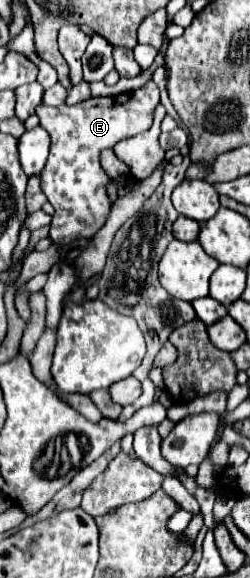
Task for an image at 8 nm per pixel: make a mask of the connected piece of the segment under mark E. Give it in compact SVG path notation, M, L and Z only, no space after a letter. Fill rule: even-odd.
M150 80L130 94L118 94L116 98L88 98L76 106L44 106L36 108L40 116L40 126L48 130L52 138L50 156L42 170L42 190L48 202L54 206L50 222L50 238L54 244L70 244L78 238L90 238L96 228L104 224L110 212L110 198L106 194L106 184L110 178L100 166L100 152L104 148L114 148L120 140L132 138L152 126L154 108L160 104L158 86Z

